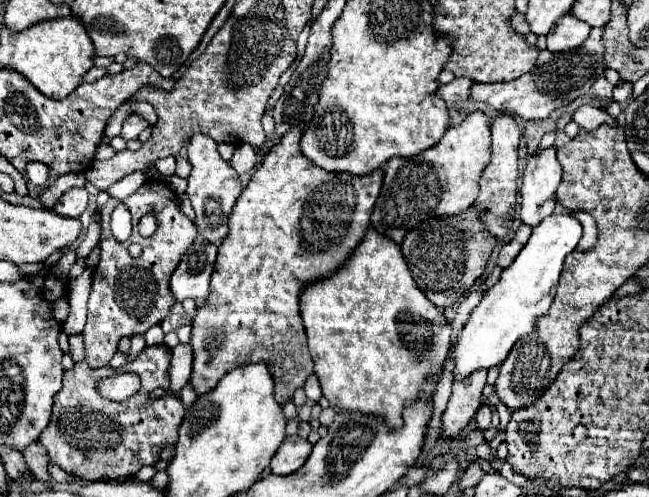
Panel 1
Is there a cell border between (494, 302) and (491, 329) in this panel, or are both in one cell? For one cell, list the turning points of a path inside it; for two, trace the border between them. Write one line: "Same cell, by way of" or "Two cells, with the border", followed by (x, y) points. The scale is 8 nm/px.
Same cell, by way of (496, 316)

